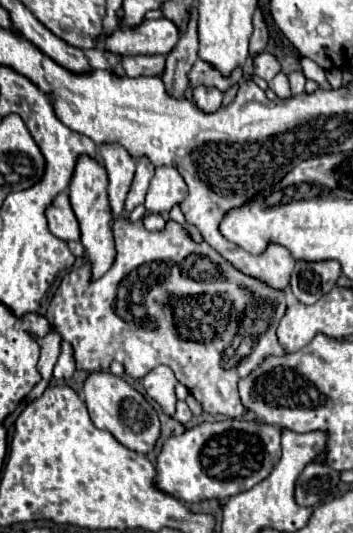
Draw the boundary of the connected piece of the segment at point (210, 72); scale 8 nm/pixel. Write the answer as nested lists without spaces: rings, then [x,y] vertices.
[[[196,60],[196,64],[192,66],[190,74],[190,86],[198,86],[198,84],[204,84],[204,86],[216,86],[220,88],[222,92],[226,92],[232,84],[238,84],[242,80],[242,68],[234,68],[230,76],[224,76],[218,68],[214,68],[210,62],[204,62],[204,60]]]

